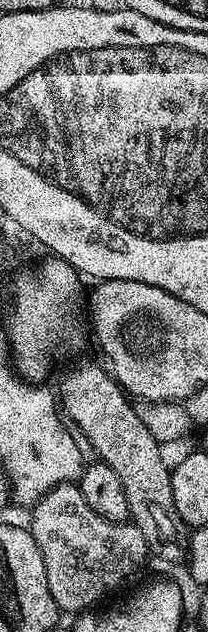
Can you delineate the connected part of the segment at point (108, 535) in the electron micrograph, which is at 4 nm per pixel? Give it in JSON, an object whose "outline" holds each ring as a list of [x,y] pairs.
{"outline":[[[77,484],[52,486],[38,498],[29,513],[28,528],[32,539],[36,539],[36,547],[40,547],[40,555],[44,555],[44,571],[48,571],[48,591],[52,591],[52,599],[63,614],[79,615],[93,610],[97,601],[104,600],[109,593],[128,584],[141,571],[146,557],[151,556],[144,535],[140,535],[140,527],[126,521],[109,521],[96,515],[96,511],[88,507]]]}

